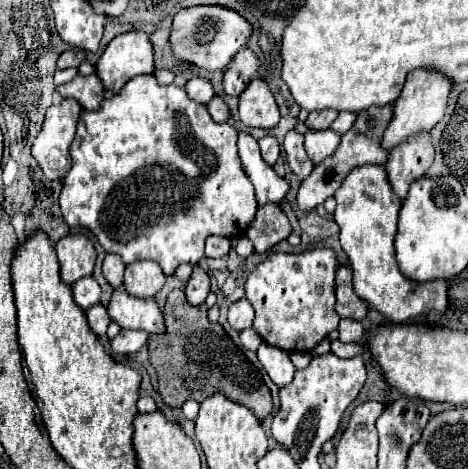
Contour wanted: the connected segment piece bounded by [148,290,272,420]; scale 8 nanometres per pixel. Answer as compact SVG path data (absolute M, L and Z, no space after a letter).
M172 290L164 306L166 332L154 334L148 340L150 362L158 374L160 396L172 408L182 408L186 400L204 402L216 392L226 394L230 400L248 406L260 420L272 412L272 396L256 366L246 362L244 352L232 342L224 328L210 322L206 304L192 306L184 298L184 290Z

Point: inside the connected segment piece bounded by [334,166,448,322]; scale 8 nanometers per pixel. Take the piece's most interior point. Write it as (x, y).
(367, 212)

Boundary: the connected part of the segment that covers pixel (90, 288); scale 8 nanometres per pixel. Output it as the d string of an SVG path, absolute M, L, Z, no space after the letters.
M86 276L86 278L80 278L78 282L74 282L72 292L74 292L74 302L82 310L88 310L90 306L100 302L100 286L92 276Z

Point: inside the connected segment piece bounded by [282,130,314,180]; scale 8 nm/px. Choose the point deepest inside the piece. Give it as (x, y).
(294, 142)

